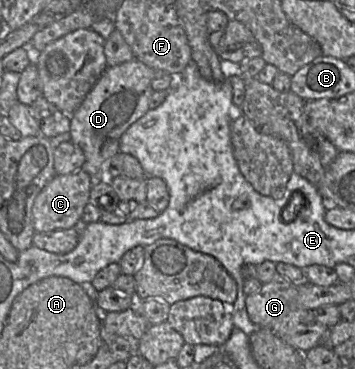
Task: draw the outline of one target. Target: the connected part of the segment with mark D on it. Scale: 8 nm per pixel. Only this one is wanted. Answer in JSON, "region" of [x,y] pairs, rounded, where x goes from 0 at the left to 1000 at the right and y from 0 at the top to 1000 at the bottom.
{"region":[[[383,160],[301,182],[200,312],[197,382],[234,407],[239,442],[231,458],[259,480],[259,501],[285,488],[287,444],[338,412],[335,388],[349,358],[420,301],[434,201],[437,187]]]}

